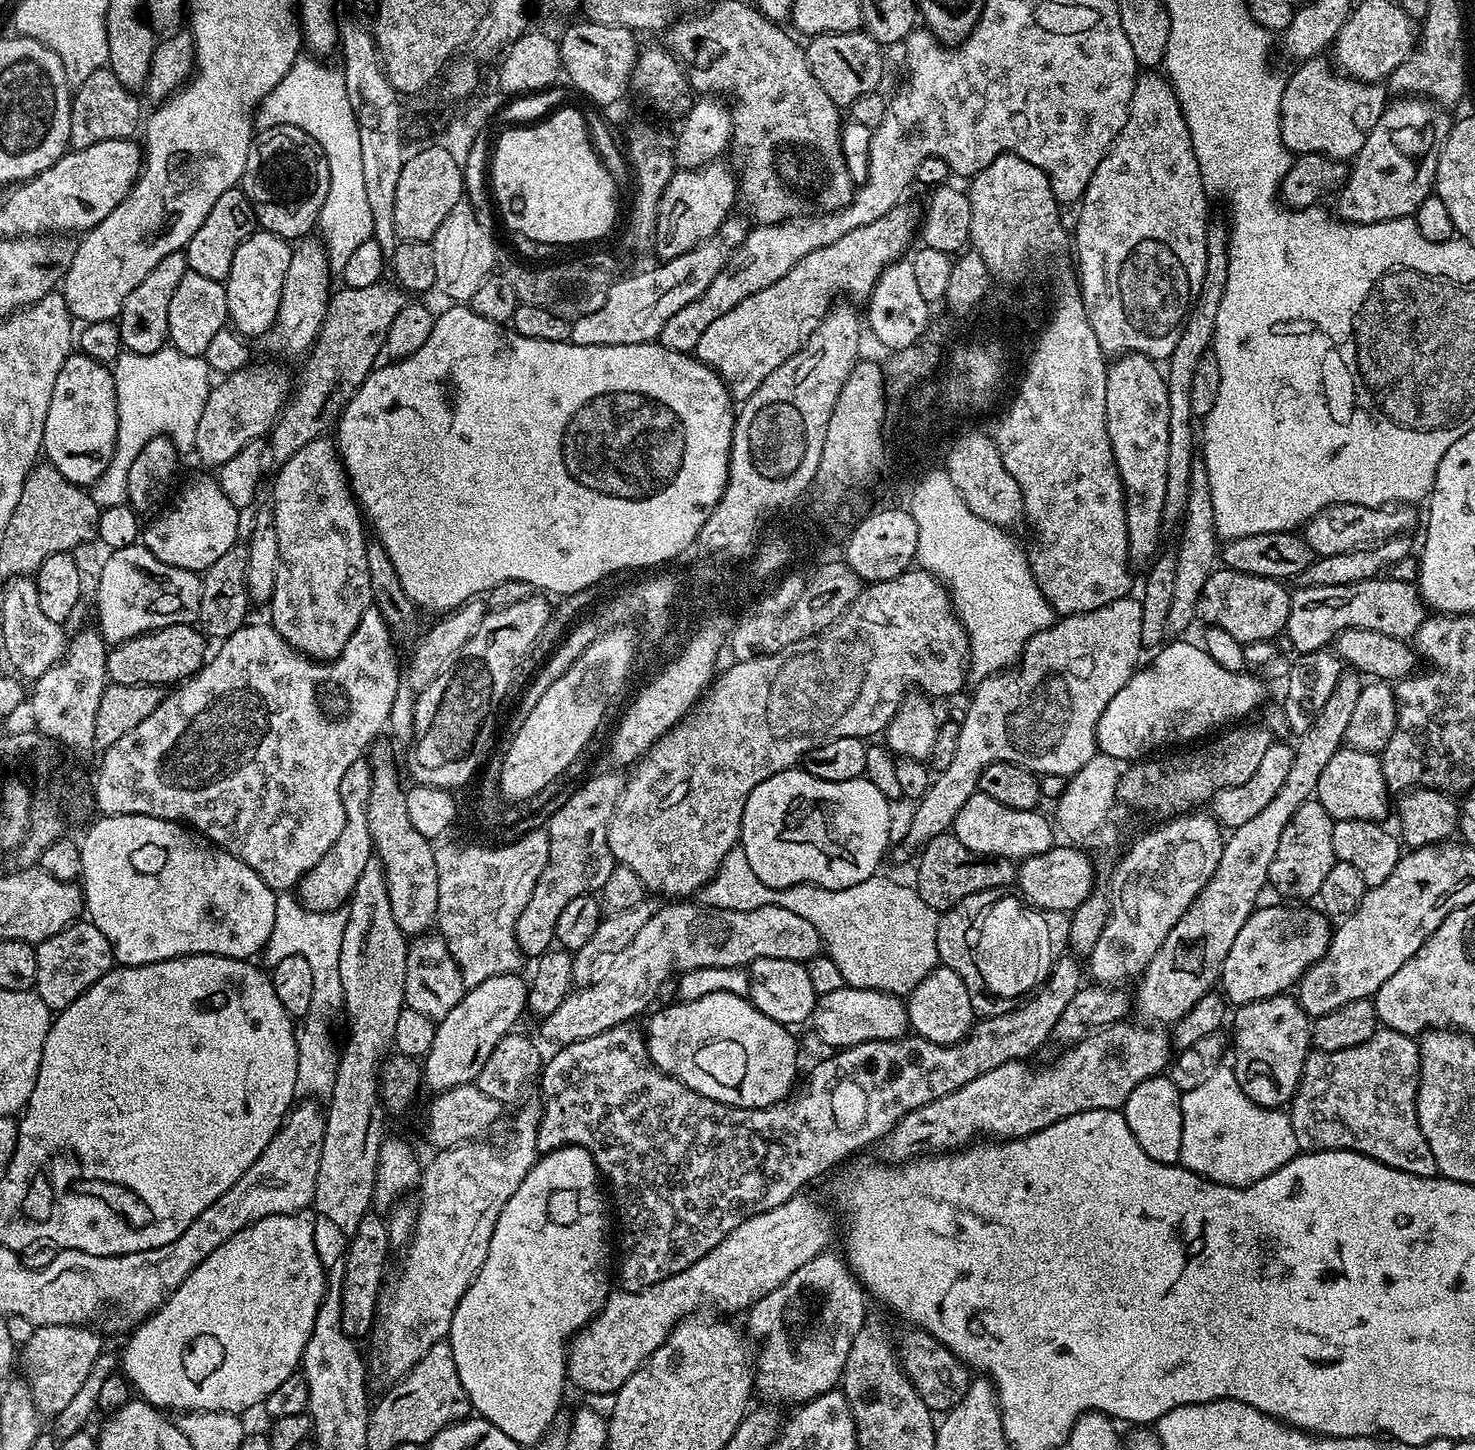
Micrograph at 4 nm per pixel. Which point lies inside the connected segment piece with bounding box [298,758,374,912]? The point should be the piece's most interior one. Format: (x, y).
(327, 887)

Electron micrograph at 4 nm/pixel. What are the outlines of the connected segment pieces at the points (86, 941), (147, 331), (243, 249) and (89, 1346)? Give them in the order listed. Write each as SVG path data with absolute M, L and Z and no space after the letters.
M91 922L71 924L69 928L64 928L35 945L35 950L38 974L34 991L56 1014L63 1008L68 1008L79 996L86 994L86 990L90 990L90 986L94 986L98 978L102 978L114 967L112 947L106 934L102 934L102 930L98 930L98 926Z
M165 251L162 262L149 267L146 278L134 286L134 290L125 292L120 304L120 342L127 351L134 354L154 354L169 343L168 323L170 322L170 298L174 298L174 289L182 282L182 274L190 271L188 257L183 251Z
M257 230L234 250L234 262L224 284L228 299L228 318L231 327L241 337L263 337L270 330L278 314L282 298L282 282L286 279L286 266L290 266L293 245L263 230Z
M41 1324L33 1327L32 1336L22 1344L22 1364L24 1360L22 1376L41 1417L56 1417L74 1399L74 1393L80 1389L82 1382L86 1382L94 1366L94 1358L98 1358L101 1350L100 1336L92 1329L92 1326Z

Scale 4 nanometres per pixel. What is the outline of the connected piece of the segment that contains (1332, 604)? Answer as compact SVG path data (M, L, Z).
M1391 578L1350 582L1350 586L1306 584L1297 589L1292 592L1290 614L1283 631L1283 635L1288 636L1289 642L1296 647L1297 653L1328 648L1344 628L1378 630L1378 634L1390 634L1390 638L1411 641L1426 615L1426 605L1419 587Z

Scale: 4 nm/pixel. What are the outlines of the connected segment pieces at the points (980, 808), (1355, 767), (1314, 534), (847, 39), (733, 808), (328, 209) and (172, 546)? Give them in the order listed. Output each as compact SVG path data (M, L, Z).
M979 790L966 798L966 802L962 802L962 810L958 810L950 831L971 852L993 858L1005 856L1007 860L1017 862L1046 854L1046 850L1054 846L1053 821L1049 817L1047 820L1040 810L1014 810L1010 806L1002 806L1002 802L994 802L990 794L982 794Z
M1341 747L1339 752L1326 762L1318 778L1315 799L1332 816L1338 820L1375 820L1383 821L1388 812L1390 793L1386 778L1382 774L1379 755L1375 752L1360 752L1357 748Z
M1331 504L1321 508L1314 518L1303 525L1302 535L1316 556L1350 554L1350 550L1371 548L1374 544L1411 533L1416 524L1417 509L1411 504L1385 504L1383 508L1357 504Z
M857 30L854 32L824 32L820 36L813 36L807 41L808 65L818 78L818 86L830 94L832 101L837 106L851 106L854 98L862 98L862 94L875 92L881 86L880 79L884 76L884 52L885 49L873 38L869 32Z
M909 570L898 578L868 584L858 599L841 614L840 619L819 634L794 642L776 654L756 656L753 660L736 660L723 672L724 669L715 677L714 683L699 701L695 711L685 716L675 728L660 737L645 756L640 757L638 763L631 769L632 777L630 775L627 777L624 789L620 791L620 797L614 806L614 814L608 823L608 845L612 857L617 864L630 866L630 870L634 870L638 878L642 878L645 889L649 893L657 892L652 893L657 897L692 898L695 897L692 896L695 892L697 895L709 880L713 880L722 858L726 858L726 854L730 854L730 850L739 845L742 810L746 810L746 798L750 798L750 790L754 790L754 786L766 782L766 778L774 774L797 767L805 757L815 753L816 749L828 744L834 738L869 738L868 736L876 736L879 732L881 735L894 718L909 690L919 690L929 698L952 696L955 692L962 691L964 679L969 679L970 676L968 635L952 608L952 597L948 595L948 589L928 572Z
M308 54L296 57L286 78L266 94L257 108L254 124L257 129L283 124L294 126L318 142L330 170L330 190L320 211L318 236L328 253L329 269L342 270L354 249L372 239L372 219L362 175L358 122L354 118L354 110L350 110L350 98L346 98L344 77L337 69L335 72L332 68L323 68L316 60L319 59Z
M196 476L176 497L171 497L169 508L161 507L152 521L142 528L142 543L145 548L158 558L158 562L166 562L171 568L190 570L203 574L226 550L230 550L241 539L241 509L226 498L219 479L208 476Z

